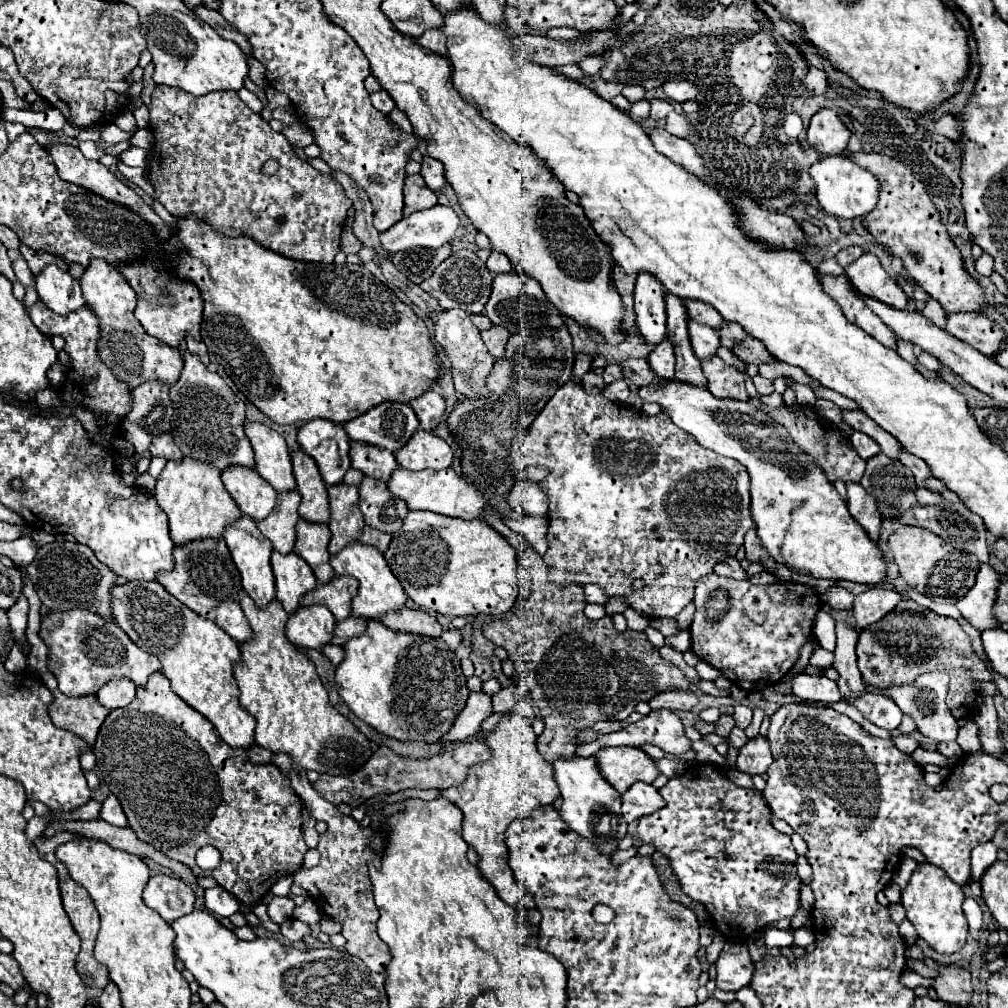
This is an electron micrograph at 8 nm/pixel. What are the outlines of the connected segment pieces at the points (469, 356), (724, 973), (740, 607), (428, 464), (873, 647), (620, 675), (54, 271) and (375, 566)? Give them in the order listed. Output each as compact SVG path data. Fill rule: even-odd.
M460 310L434 312L434 340L440 344L446 358L450 360L450 372L452 372L456 392L466 396L466 398L488 394L486 388L484 388L484 380L486 380L486 376L490 374L490 370L494 366L494 358L486 350L486 346L480 338L480 330L486 330L490 326L492 326L492 322L484 314L472 314L468 318L468 314L460 312ZM470 320L472 320L472 324L470 324Z
M726 942L718 960L718 988L720 990L740 990L750 984L750 976L754 976L754 962L748 954L746 942Z
M710 574L696 582L694 606L696 614L690 626L692 652L746 692L764 692L764 688L780 682L798 662L804 644L818 648L814 618L822 602L816 590L806 584L774 582L754 586L750 580L730 580ZM716 590L726 590L730 594L730 610L726 610L718 622L710 622L706 604Z
M426 430L414 432L410 444L406 444L406 448L400 448L394 456L402 468L410 468L410 470L448 468L454 458L452 448L434 432L426 432Z
M904 598L882 620L860 632L858 668L870 690L886 690L890 686L912 684L924 672L946 672L950 674L946 704L952 712L958 708L976 708L976 682L982 682L982 674L988 674L984 662L972 652L970 638L958 620L922 608L910 598ZM964 668L972 672L974 680L964 678Z
M490 508L482 516L508 538L518 552L522 570L528 570L532 578L532 594L524 606L510 618L484 624L482 632L490 642L506 648L508 656L516 662L514 680L528 690L530 700L540 708L546 728L538 736L538 750L546 760L554 764L558 756L574 756L578 730L592 726L596 720L606 720L602 712L610 712L610 720L624 720L634 712L638 702L648 702L668 688L690 688L684 672L664 660L644 632L618 632L610 616L596 622L586 618L582 612L584 590L580 586L558 586L552 582L548 578L552 568L546 566L542 554L530 548L530 542L522 534L506 526Z
M54 264L46 266L36 276L36 290L40 300L56 314L66 316L70 312L76 312L76 308L84 306L80 282Z
M354 542L350 546L346 546L342 552L338 552L336 556L330 558L330 564L332 568L336 570L336 574L344 576L354 576L358 578L360 582L360 588L358 588L358 594L356 598L352 600L352 612L354 616L362 616L362 618L380 618L380 616L386 616L388 612L394 612L394 610L402 610L408 602L408 596L402 588L402 584L398 582L398 578L390 572L384 556L372 548L372 546L366 546L362 542Z

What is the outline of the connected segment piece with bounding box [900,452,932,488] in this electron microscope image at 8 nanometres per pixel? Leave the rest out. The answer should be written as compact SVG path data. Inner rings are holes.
M902 452L902 454L900 454L900 462L914 472L914 478L916 478L916 484L918 484L918 486L924 488L926 482L932 478L930 466L928 466L922 458L918 458L918 456L910 454L910 452Z

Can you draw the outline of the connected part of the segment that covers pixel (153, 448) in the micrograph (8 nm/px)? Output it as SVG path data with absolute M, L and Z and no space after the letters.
M160 434L160 436L156 436L156 438L152 440L152 444L150 444L150 454L152 454L152 456L160 456L160 458L164 458L164 460L176 460L176 462L184 458L182 452L178 450L178 446L174 444L174 440L172 440L170 434Z

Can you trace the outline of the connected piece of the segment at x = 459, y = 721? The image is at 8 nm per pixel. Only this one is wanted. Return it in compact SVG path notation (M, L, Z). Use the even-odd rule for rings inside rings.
M470 692L470 698L466 702L466 708L458 714L454 726L450 728L446 740L454 742L454 740L464 740L476 732L480 732L480 724L484 718L488 718L494 710L490 704L492 696L486 692Z

